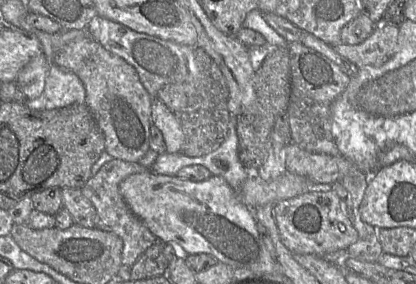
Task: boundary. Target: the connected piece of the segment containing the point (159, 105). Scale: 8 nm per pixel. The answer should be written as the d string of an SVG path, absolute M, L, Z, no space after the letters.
M154 98L152 101L151 122L162 132L166 152L182 152L185 144L182 126L176 116L159 98Z

